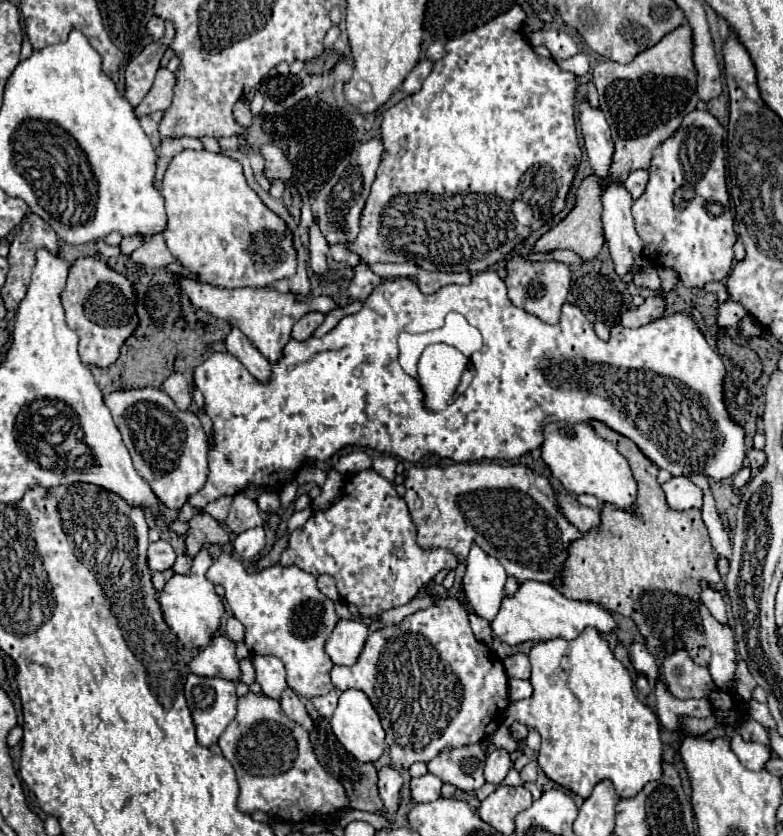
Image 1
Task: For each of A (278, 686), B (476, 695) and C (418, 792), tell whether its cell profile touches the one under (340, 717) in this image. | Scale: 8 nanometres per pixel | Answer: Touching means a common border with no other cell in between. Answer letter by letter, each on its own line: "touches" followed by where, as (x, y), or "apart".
A: apart
B: touches (373, 709)
C: apart

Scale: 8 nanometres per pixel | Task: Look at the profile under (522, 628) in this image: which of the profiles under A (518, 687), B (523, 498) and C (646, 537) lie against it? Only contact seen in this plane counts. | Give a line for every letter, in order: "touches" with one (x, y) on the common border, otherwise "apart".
A: apart
B: touches (538, 581)
C: touches (583, 601)

